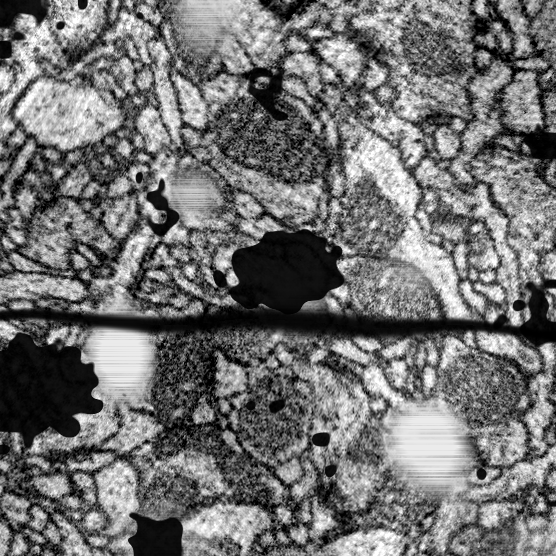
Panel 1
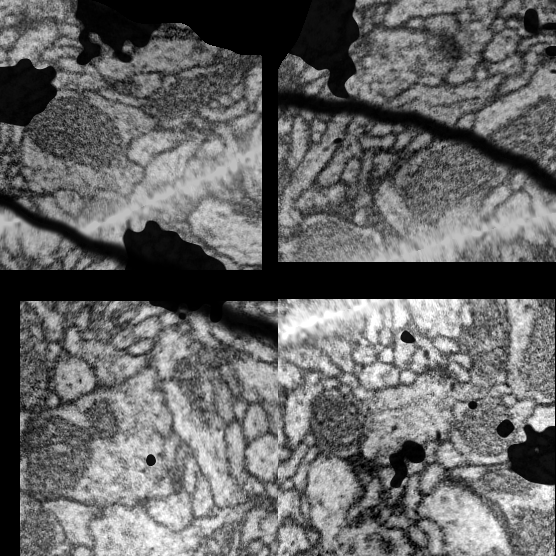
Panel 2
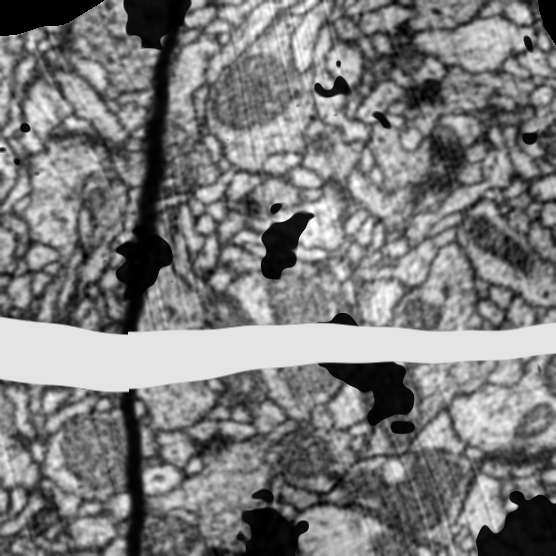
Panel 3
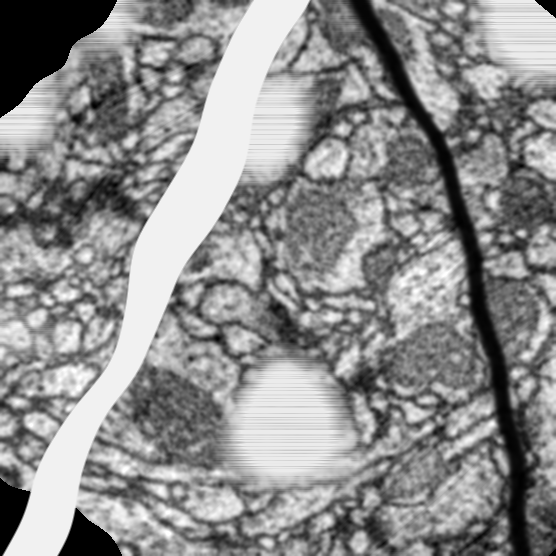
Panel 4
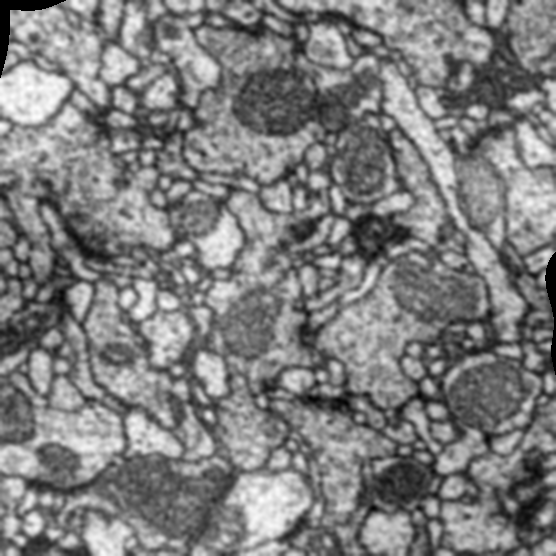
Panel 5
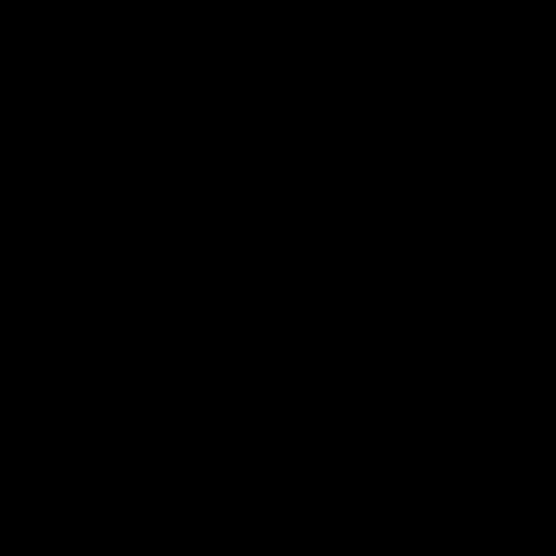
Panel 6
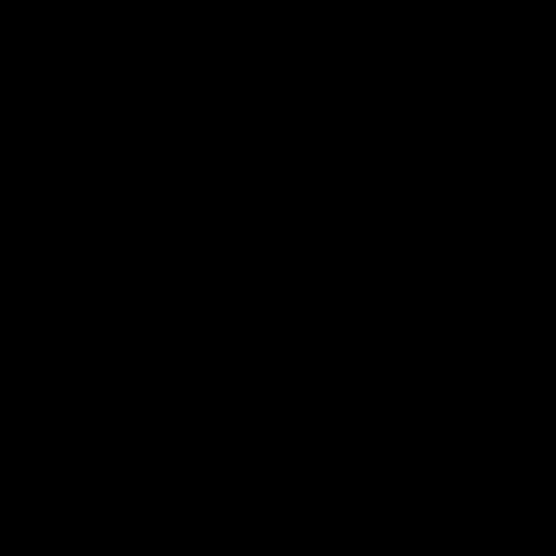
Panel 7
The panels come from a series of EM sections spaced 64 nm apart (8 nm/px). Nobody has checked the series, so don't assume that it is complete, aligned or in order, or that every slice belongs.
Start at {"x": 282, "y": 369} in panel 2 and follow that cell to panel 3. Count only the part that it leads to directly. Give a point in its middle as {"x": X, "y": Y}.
{"x": 120, "y": 555}

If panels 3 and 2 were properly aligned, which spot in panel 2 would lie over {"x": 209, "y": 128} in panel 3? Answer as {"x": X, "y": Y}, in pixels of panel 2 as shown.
{"x": 22, "y": 134}

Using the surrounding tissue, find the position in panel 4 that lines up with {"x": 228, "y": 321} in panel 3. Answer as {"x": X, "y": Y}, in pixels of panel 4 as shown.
{"x": 379, "y": 268}

